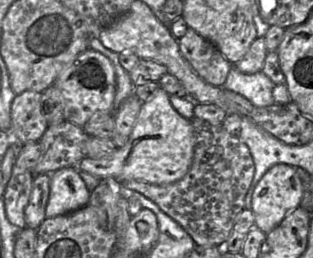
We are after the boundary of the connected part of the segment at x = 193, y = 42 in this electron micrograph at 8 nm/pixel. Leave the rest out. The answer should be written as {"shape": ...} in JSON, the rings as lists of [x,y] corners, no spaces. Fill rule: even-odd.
{"shape":[[[193,29],[178,39],[179,49],[193,70],[208,84],[222,87],[232,64],[219,49]]]}

